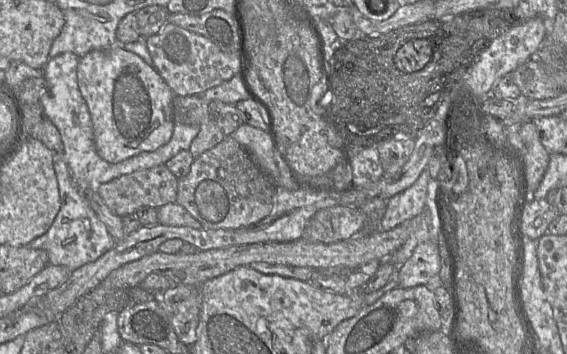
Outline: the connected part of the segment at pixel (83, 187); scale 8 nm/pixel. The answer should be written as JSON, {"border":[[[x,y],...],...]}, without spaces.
{"border":[[[64,52],[54,58],[49,58],[43,68],[45,87],[39,102],[46,117],[59,131],[64,146],[63,155],[54,157],[53,163],[60,194],[60,209],[50,228],[43,235],[25,245],[28,248],[46,251],[49,264],[65,266],[70,271],[95,261],[117,244],[105,224],[90,207],[86,199],[86,190],[91,189],[97,192],[100,185],[122,175],[165,165],[180,151],[189,150],[192,140],[199,132],[198,125],[175,123],[171,139],[157,150],[141,152],[118,163],[105,161],[97,154],[90,113],[78,87],[79,59],[71,52]]]}

